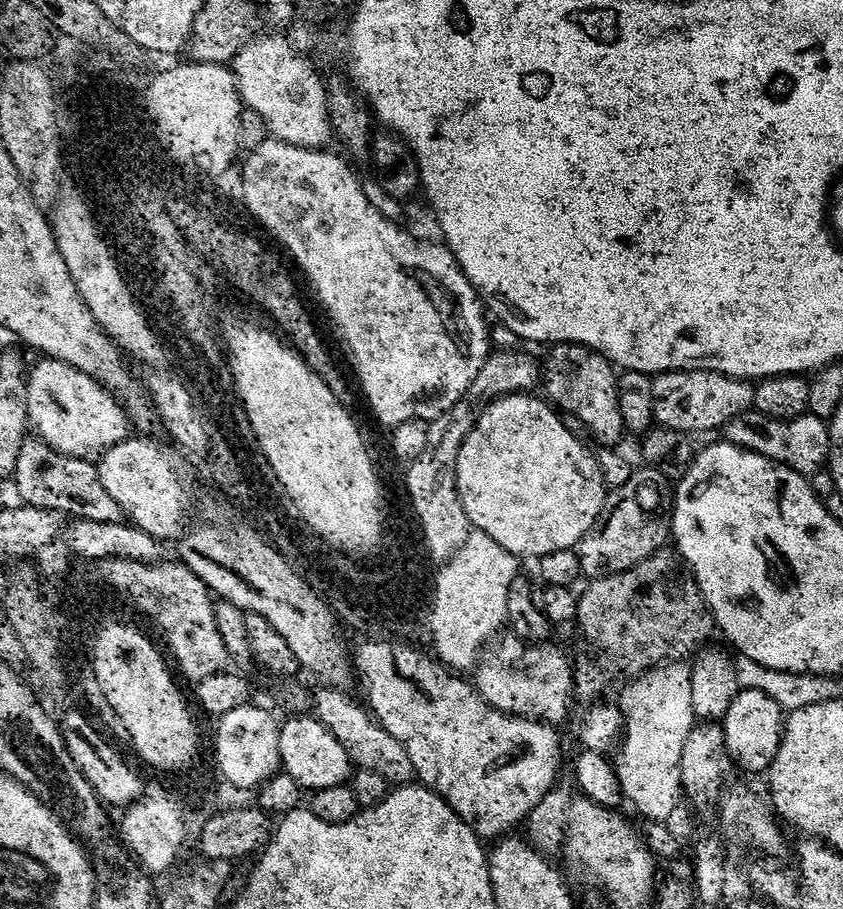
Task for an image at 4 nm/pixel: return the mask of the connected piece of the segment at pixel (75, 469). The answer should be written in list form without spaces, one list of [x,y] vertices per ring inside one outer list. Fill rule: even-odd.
[[[25,439],[22,450],[18,450],[18,466],[14,473],[16,492],[25,505],[62,511],[72,518],[85,520],[120,520],[122,513],[118,502],[102,490],[102,482],[96,473],[96,464],[91,460],[79,460],[54,450],[45,440]]]

